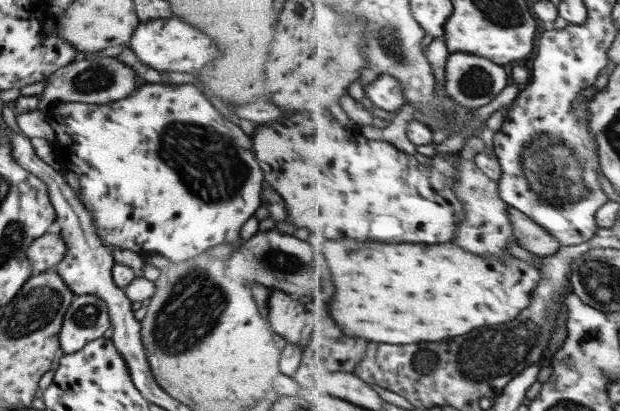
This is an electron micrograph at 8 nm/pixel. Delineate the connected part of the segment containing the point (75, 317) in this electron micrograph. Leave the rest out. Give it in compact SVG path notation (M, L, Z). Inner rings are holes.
M74 295L65 309L62 327L58 332L62 354L73 354L89 341L102 336L110 326L106 302L96 296Z

